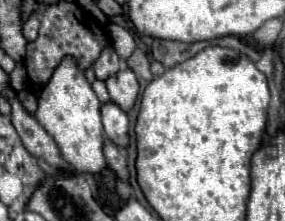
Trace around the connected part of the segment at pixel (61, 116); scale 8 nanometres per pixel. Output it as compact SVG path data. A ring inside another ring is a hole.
M66 55L54 69L50 81L38 97L38 109L34 117L58 143L64 161L72 169L84 173L98 173L104 169L106 159L102 153L104 129L100 121L100 101L72 55Z

